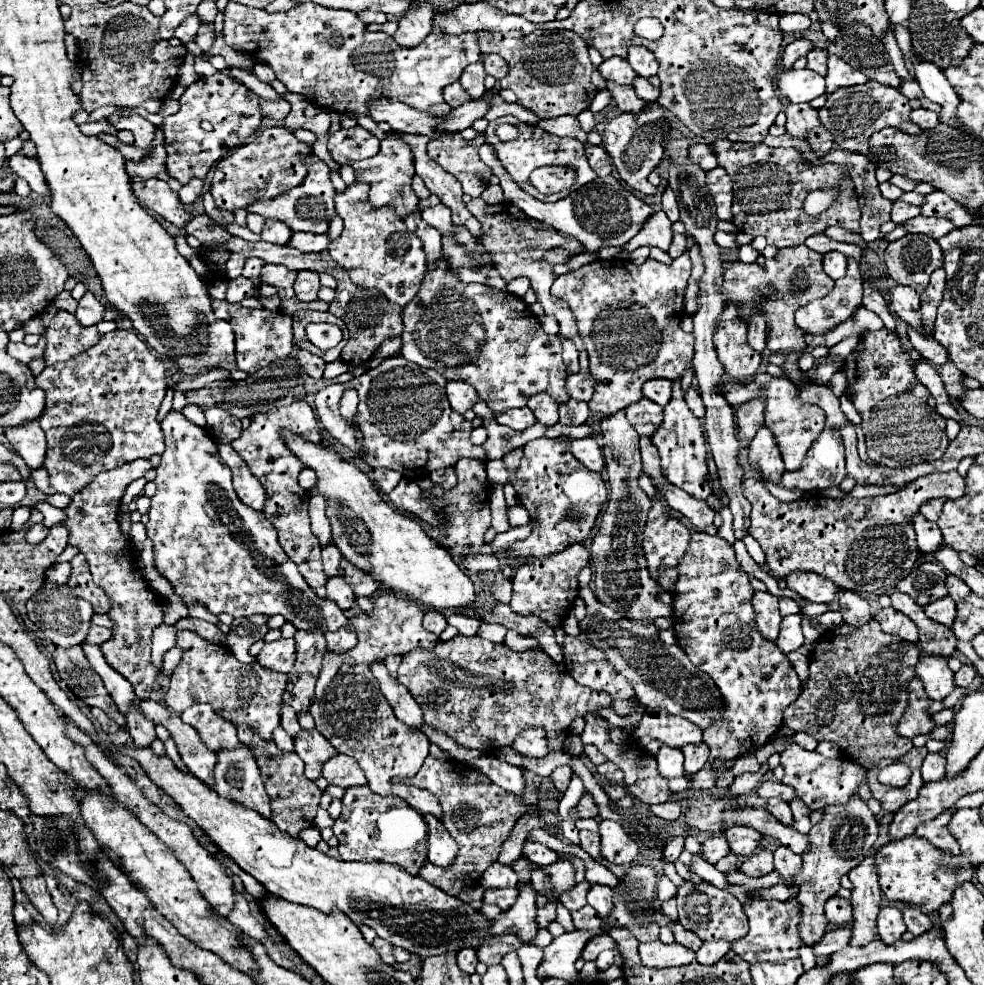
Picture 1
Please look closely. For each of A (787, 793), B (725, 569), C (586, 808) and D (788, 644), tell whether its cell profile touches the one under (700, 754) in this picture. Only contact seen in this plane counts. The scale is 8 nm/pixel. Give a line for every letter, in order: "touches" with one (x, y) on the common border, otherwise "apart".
A: apart
B: touches (708, 749)
C: apart
D: apart

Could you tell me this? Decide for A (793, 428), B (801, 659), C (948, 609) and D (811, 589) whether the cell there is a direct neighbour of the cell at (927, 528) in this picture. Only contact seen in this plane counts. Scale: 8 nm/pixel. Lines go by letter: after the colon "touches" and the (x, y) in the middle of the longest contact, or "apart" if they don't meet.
A: apart
B: apart
C: apart
D: apart

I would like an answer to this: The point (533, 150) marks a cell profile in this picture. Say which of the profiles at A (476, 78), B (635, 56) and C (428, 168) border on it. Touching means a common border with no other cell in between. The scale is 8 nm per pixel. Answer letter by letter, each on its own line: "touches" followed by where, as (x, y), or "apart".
A: apart
B: apart
C: apart

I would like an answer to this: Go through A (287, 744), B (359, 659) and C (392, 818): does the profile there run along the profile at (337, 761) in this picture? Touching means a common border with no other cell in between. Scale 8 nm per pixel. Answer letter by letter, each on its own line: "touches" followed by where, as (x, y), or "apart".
A: apart
B: touches (358, 764)
C: touches (356, 786)

